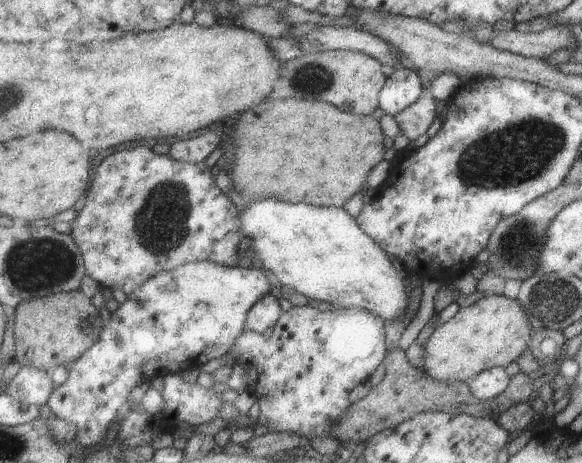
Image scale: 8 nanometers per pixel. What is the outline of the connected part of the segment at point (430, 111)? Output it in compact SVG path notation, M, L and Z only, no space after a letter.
M424 92L415 102L393 116L393 120L399 126L399 132L407 140L412 142L431 126L433 118L437 116L438 112L435 102L436 100L431 94Z

